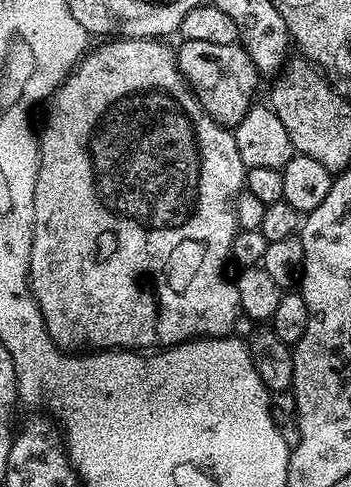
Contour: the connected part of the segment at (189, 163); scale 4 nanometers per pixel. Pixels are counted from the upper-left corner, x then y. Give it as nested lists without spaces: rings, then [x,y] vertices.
[[[126,38],[124,40],[109,40],[106,46],[90,49],[77,63],[69,77],[62,82],[61,87],[51,99],[53,107],[49,110],[49,119],[45,122],[45,131],[42,129],[39,134],[41,143],[41,163],[39,164],[39,176],[35,184],[35,212],[33,213],[33,243],[31,244],[31,256],[27,259],[27,277],[29,287],[33,289],[33,298],[39,304],[39,312],[45,321],[47,332],[53,337],[53,341],[62,350],[69,352],[72,346],[85,346],[81,348],[92,348],[100,352],[110,348],[124,348],[134,352],[145,352],[150,348],[172,348],[181,345],[182,342],[191,342],[199,338],[224,338],[234,333],[233,325],[237,318],[242,317],[241,305],[239,304],[239,292],[236,281],[225,279],[225,261],[230,261],[229,249],[233,238],[237,235],[237,218],[233,214],[233,200],[245,185],[245,171],[247,167],[239,156],[239,148],[233,139],[233,130],[220,126],[209,113],[198,104],[193,96],[193,91],[185,83],[185,78],[177,70],[177,60],[172,49],[164,46],[164,41],[150,40],[147,38]]]

